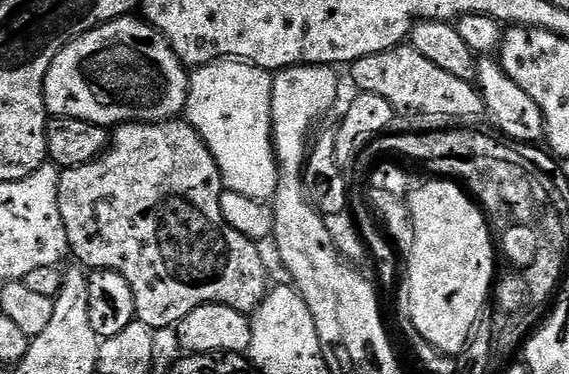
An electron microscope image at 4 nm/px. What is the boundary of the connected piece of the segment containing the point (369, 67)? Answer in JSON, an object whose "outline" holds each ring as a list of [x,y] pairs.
{"outline":[[[408,45],[396,46],[393,50],[368,54],[352,63],[353,82],[360,93],[375,92],[383,96],[394,111],[426,110],[433,118],[477,118],[486,113],[485,101],[473,82],[459,80],[443,68],[435,68],[427,56],[419,56]]]}

